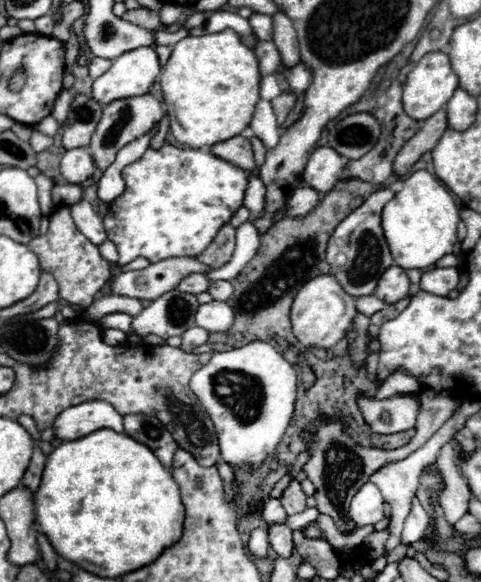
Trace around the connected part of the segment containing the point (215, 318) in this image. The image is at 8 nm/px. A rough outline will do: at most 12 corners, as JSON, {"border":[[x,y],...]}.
{"border":[[226,302],[202,304],[196,324],[208,332],[226,332],[234,310]]}

